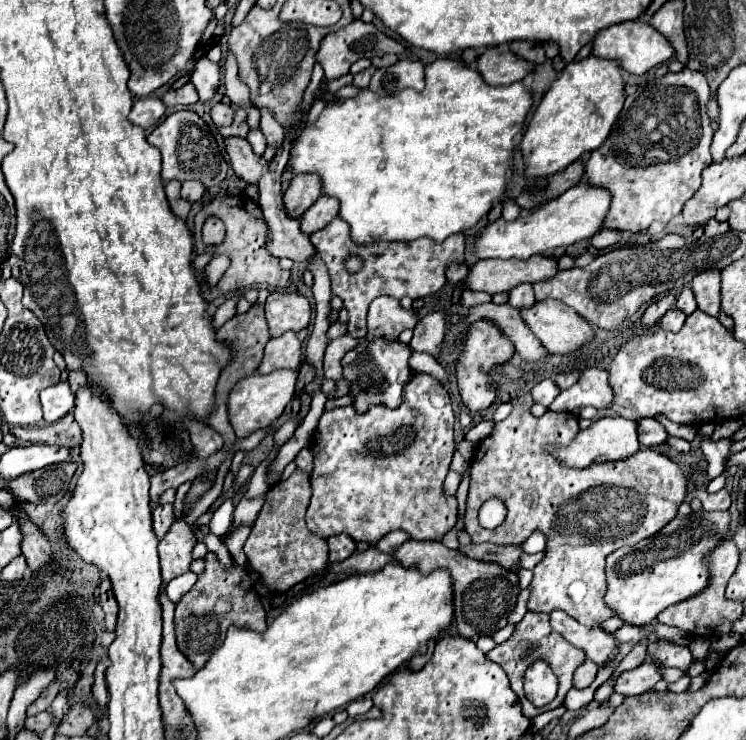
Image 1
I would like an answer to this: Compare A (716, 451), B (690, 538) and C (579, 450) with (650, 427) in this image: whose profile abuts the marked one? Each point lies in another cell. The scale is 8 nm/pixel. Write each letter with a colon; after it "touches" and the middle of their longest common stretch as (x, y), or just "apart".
A: apart
B: apart
C: touches (637, 433)

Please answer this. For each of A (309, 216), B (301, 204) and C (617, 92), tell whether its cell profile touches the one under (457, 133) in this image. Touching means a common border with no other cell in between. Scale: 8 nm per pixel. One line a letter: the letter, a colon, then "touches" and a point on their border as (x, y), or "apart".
A: touches (336, 198)
B: touches (313, 173)
C: touches (520, 136)

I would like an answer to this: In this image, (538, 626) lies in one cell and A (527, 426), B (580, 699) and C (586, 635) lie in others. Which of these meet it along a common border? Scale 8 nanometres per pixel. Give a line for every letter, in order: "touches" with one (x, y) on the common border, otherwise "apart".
A: touches (537, 611)
B: touches (566, 695)
C: touches (565, 638)

